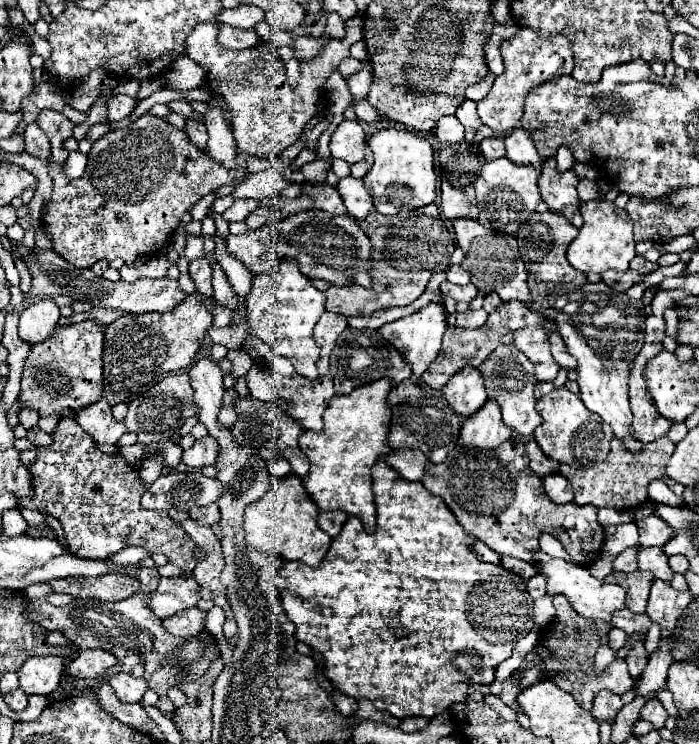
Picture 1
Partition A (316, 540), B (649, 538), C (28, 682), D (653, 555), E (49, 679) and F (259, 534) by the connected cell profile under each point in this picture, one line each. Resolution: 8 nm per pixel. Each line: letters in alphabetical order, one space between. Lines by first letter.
A F
B
C E
D

